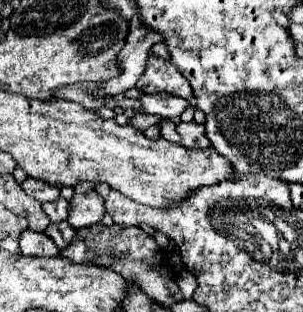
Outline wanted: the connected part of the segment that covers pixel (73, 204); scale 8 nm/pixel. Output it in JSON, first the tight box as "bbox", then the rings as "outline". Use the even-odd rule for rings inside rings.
{"bbox":[68,191,104,229],"outline":[[[88,191],[84,195],[74,195],[68,207],[68,223],[74,229],[90,227],[100,223],[104,217],[104,199],[96,191]]]}

